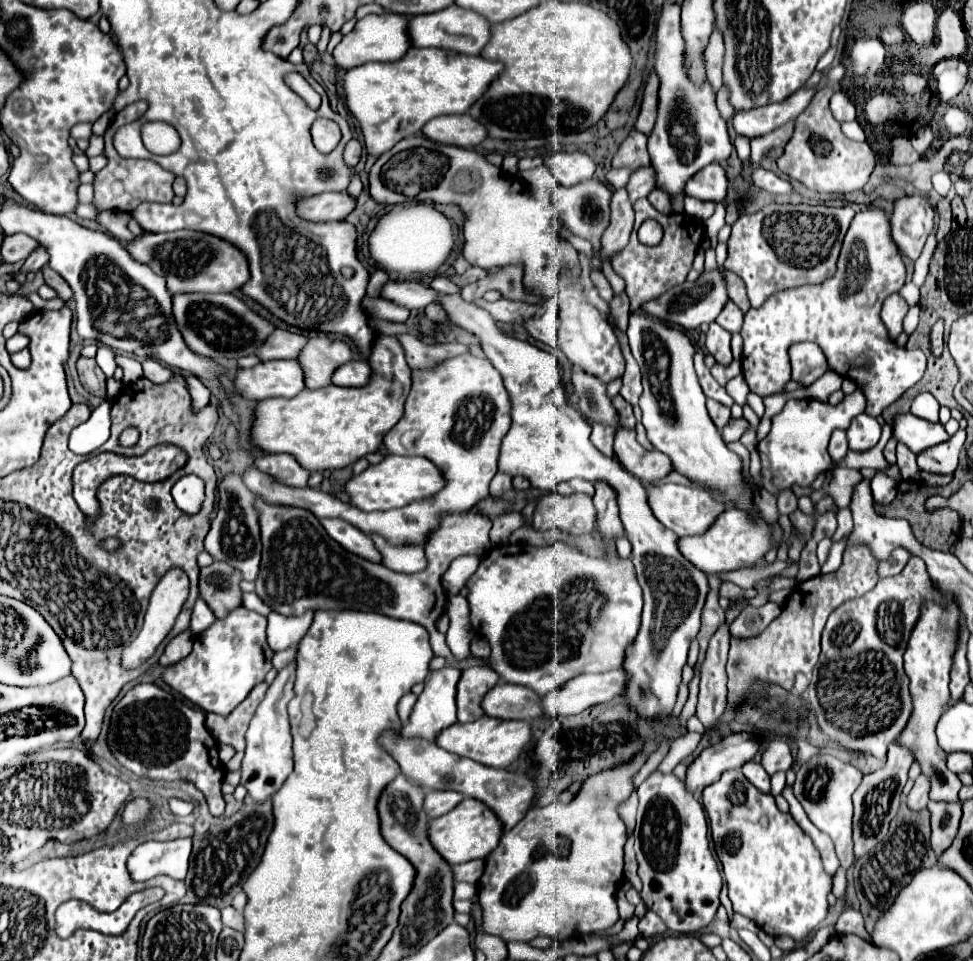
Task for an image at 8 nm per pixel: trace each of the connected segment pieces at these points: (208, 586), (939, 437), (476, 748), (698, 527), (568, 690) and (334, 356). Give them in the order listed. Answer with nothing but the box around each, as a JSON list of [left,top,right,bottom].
[[199,562,241,618],[893,414,951,454],[437,716,533,768],[647,484,725,536],[545,670,627,716],[297,336,353,390]]

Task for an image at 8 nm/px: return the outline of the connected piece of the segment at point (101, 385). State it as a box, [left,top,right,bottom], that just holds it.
[77,358,105,396]

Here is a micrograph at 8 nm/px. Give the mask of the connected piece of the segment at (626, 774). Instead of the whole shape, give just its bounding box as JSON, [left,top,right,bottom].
[479,744,653,942]

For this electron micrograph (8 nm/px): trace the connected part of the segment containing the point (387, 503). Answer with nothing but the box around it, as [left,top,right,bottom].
[343,454,443,512]

